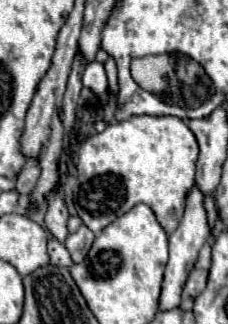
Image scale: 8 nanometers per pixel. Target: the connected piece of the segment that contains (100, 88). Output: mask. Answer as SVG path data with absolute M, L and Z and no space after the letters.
M90 61L90 63L86 65L82 83L84 83L84 87L90 87L94 93L106 93L108 83L106 83L106 71L104 71L104 65L98 63L98 61Z

